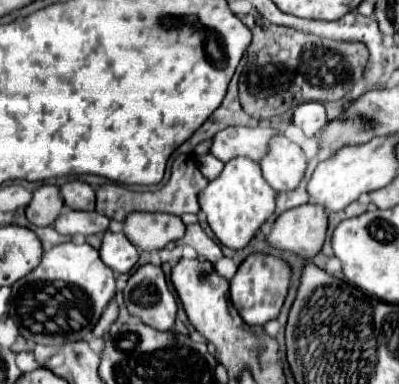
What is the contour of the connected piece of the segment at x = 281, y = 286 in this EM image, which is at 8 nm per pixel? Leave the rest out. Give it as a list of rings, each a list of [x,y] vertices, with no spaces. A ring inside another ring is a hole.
[[[262,252],[250,254],[238,266],[238,272],[230,280],[230,300],[246,324],[264,326],[268,320],[280,314],[280,308],[290,288],[290,278],[292,278],[292,268],[286,260]]]

